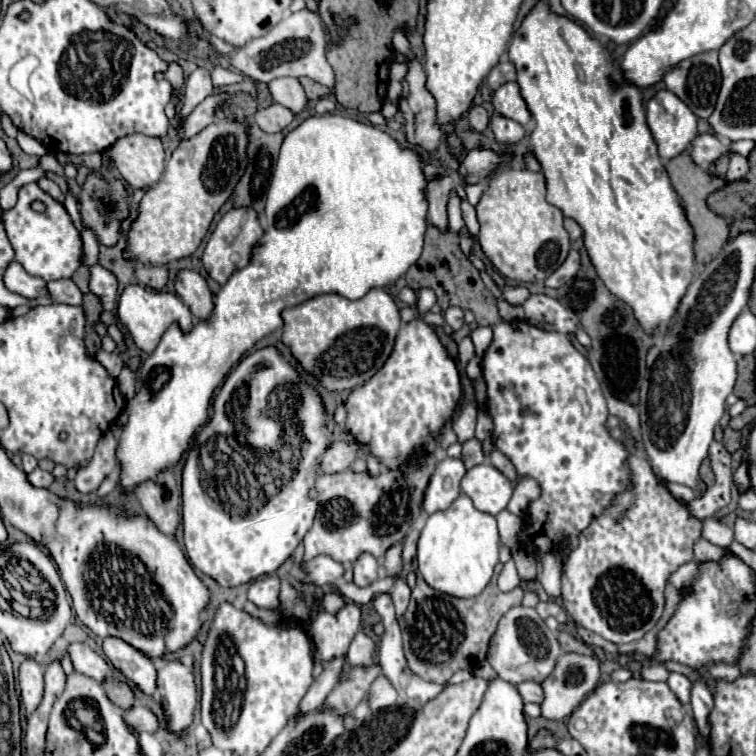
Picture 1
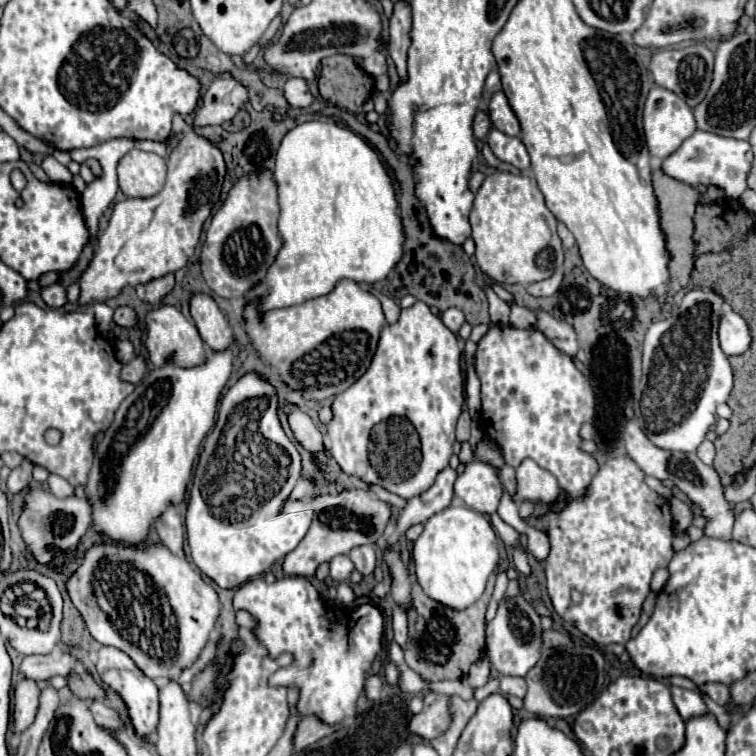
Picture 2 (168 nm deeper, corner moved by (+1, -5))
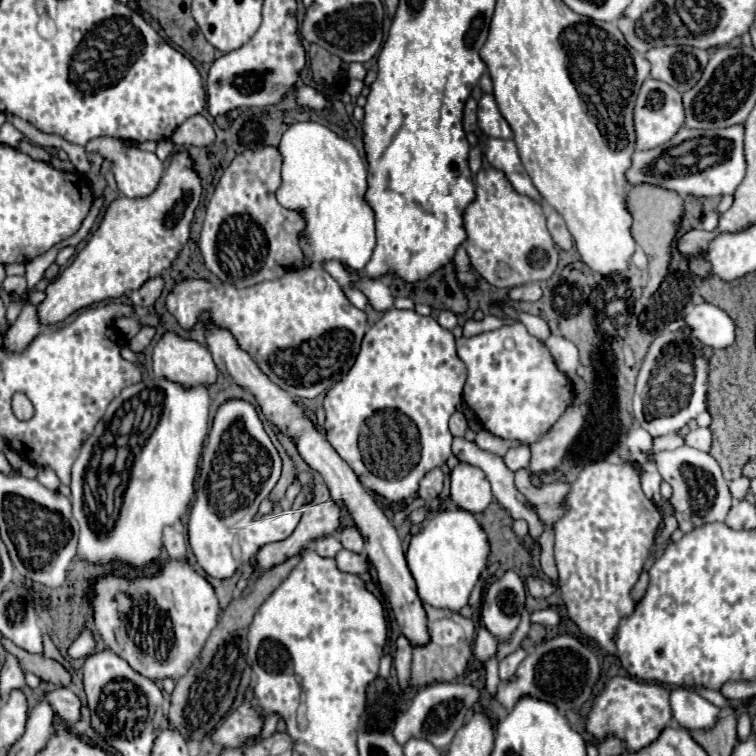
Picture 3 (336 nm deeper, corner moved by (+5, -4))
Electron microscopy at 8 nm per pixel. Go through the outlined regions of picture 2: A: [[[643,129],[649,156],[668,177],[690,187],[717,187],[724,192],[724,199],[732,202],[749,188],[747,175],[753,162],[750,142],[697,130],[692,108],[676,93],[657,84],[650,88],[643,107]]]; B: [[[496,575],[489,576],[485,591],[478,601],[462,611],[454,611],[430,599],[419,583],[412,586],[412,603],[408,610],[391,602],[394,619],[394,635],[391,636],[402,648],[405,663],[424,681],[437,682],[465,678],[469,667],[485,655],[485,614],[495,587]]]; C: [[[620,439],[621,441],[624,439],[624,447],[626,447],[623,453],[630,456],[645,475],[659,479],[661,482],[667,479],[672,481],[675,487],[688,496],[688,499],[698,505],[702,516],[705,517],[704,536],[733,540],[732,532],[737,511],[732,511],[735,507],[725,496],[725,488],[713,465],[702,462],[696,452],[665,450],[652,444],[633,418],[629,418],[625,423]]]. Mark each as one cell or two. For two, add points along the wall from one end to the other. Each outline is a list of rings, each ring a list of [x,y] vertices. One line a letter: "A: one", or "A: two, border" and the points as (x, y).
A: two, border (696, 130), (671, 153), (656, 161)
B: two, border (407, 610), (408, 638), (404, 650)
C: one

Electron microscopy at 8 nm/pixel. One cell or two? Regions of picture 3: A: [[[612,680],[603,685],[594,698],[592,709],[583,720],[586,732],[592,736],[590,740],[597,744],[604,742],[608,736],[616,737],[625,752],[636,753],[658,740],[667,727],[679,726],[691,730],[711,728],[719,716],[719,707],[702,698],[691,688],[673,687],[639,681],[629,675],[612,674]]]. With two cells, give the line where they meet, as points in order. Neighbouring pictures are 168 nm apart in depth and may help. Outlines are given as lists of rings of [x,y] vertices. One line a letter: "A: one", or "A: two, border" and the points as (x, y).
A: two, border (670, 688), (669, 706), (674, 723)

